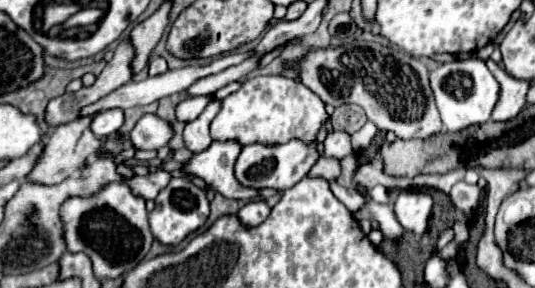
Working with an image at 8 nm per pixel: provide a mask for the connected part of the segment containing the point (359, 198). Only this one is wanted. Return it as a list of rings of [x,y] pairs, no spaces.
[[[332,181],[330,187],[332,187],[334,195],[336,195],[336,197],[338,197],[346,207],[348,207],[348,211],[356,213],[356,211],[364,211],[364,209],[366,209],[368,197],[366,197],[362,191],[358,191],[356,187],[346,189],[346,187],[340,187],[336,181]]]

